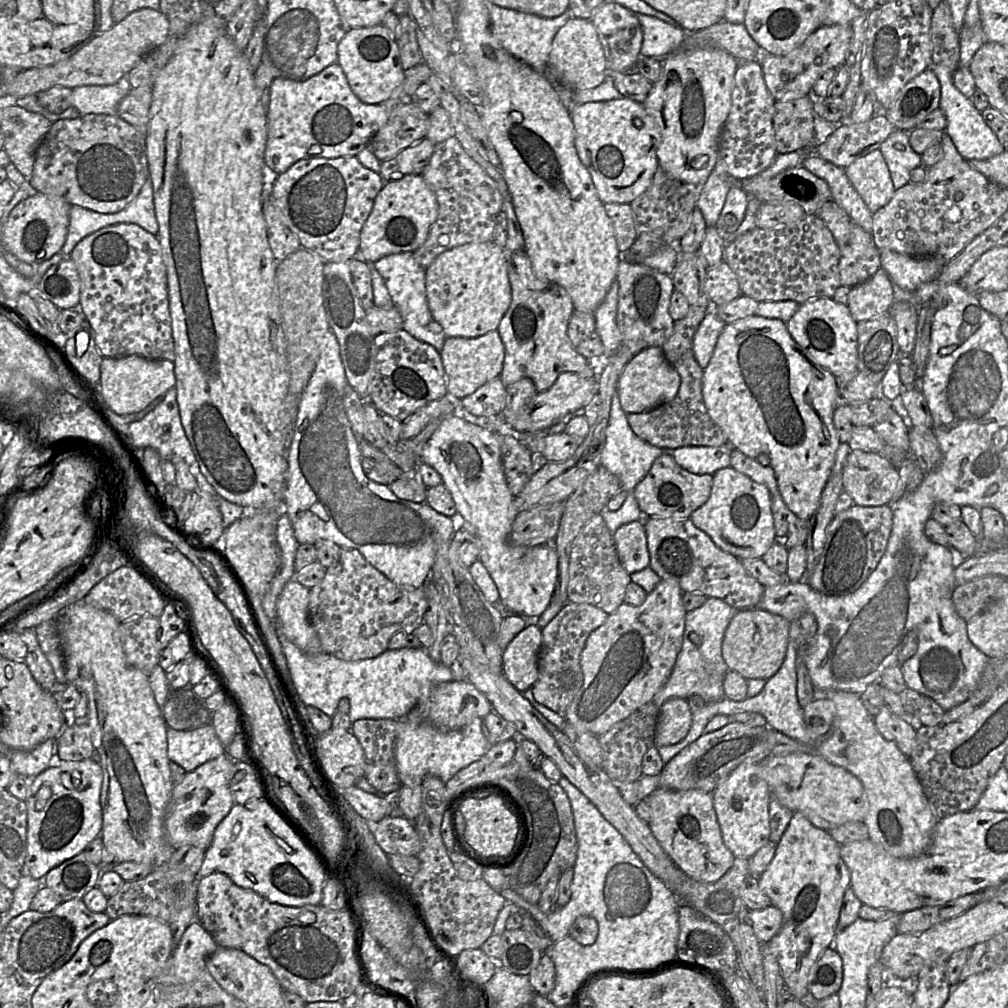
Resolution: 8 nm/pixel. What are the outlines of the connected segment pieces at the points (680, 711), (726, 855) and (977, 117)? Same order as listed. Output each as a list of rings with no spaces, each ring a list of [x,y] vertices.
[[[668,699],[660,707],[655,744],[660,747],[682,741],[690,730],[692,720],[693,714],[687,699]]]
[[[658,787],[648,796],[650,829],[673,862],[687,876],[700,882],[715,882],[733,865],[735,856],[723,842],[713,806],[712,793],[690,789],[682,791]]]
[[[932,64],[929,68],[935,73],[940,83],[939,108],[944,112],[947,119],[944,132],[950,136],[958,152],[965,160],[986,160],[1002,153],[1004,148],[994,132],[984,122],[981,112],[974,107],[971,99],[955,87],[953,74],[958,66]]]

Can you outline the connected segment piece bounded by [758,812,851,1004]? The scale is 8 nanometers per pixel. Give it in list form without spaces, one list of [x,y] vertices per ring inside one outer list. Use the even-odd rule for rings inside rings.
[[[794,812],[777,844],[772,861],[758,877],[760,888],[769,896],[771,904],[778,907],[783,914],[782,927],[767,943],[768,949],[778,961],[782,977],[791,996],[808,1004],[814,1002],[809,996],[813,967],[837,933],[843,896],[850,886],[851,873],[841,857],[840,846],[827,831],[814,826],[801,812]]]

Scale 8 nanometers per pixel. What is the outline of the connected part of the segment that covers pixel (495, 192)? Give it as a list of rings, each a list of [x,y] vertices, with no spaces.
[[[455,136],[435,145],[421,176],[434,191],[438,203],[437,218],[425,242],[413,252],[422,268],[426,270],[440,254],[455,247],[492,241],[503,196],[496,182],[468,155]]]

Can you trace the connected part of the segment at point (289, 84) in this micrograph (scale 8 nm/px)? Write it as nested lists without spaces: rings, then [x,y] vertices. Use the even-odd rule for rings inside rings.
[[[337,62],[303,81],[274,78],[267,103],[265,165],[279,175],[301,159],[356,156],[386,124],[395,106],[408,101],[416,87],[426,82],[430,75],[424,62],[405,70],[401,86],[390,99],[378,104],[366,104],[353,93]]]

